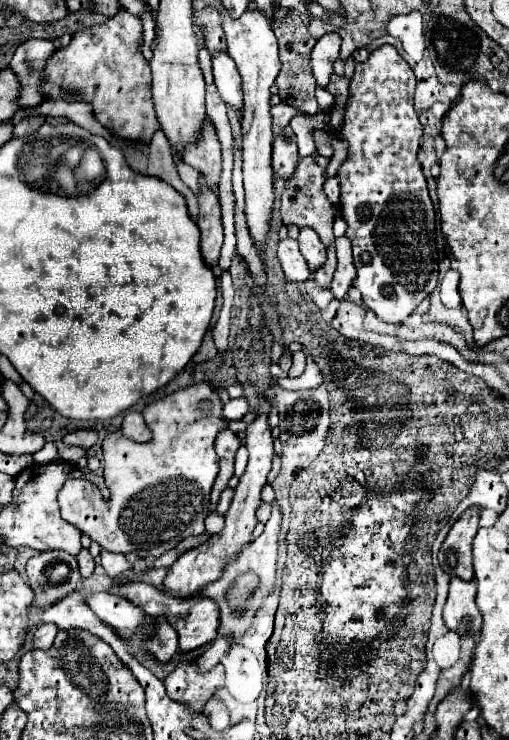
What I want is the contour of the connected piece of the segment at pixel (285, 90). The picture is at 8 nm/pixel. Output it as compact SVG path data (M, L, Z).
M281 9L273 23L273 33L277 35L277 41L279 41L279 57L281 57L281 71L279 71L279 77L275 81L277 89L279 89L279 97L283 103L289 103L301 111L307 111L307 113L317 113L319 111L319 105L315 101L315 79L311 75L311 63L309 63L309 55L311 55L311 49L315 45L315 39L309 35L301 15L293 9Z

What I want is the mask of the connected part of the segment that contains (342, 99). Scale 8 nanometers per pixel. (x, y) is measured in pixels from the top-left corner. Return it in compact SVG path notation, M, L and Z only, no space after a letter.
M333 73L326 89L334 96L335 104L345 105L349 95L349 80L345 76Z

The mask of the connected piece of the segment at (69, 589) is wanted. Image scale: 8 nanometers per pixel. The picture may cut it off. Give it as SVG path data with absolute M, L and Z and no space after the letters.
M45 551L27 561L29 587L35 593L33 607L45 609L71 595L81 583L77 559L63 551Z

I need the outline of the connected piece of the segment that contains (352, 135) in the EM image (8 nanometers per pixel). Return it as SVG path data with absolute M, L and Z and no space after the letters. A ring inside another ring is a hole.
M381 45L371 51L367 61L357 63L343 123L337 127L337 135L349 143L349 159L339 167L337 181L341 187L341 215L347 221L345 237L353 245L353 263L357 267L355 287L363 295L363 305L389 325L401 325L415 311L415 307L435 289L439 273L435 209L417 159L423 127L413 109L413 91L415 75L409 63L393 45Z

